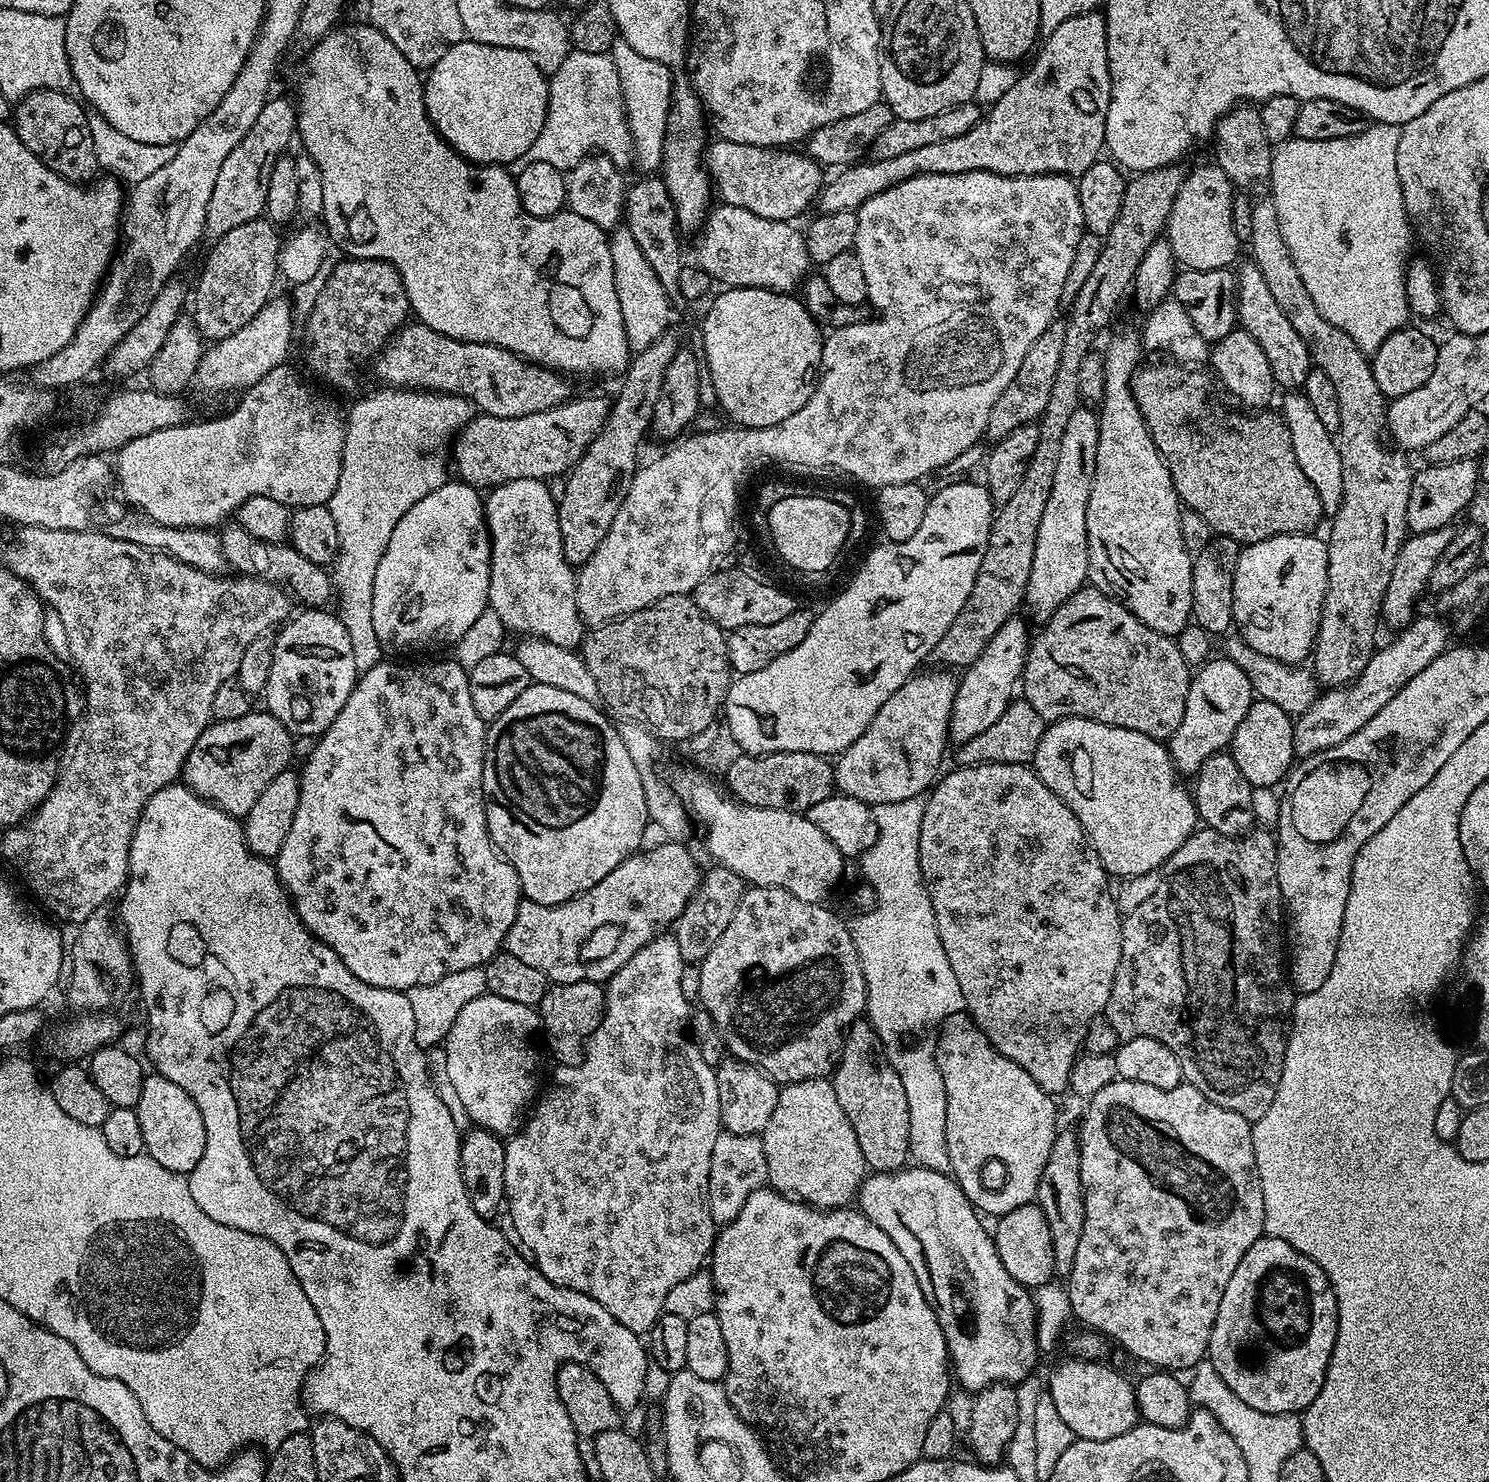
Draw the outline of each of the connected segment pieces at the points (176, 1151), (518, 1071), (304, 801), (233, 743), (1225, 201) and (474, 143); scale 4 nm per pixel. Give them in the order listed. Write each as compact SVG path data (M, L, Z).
M159 1074L144 1078L142 1086L142 1098L135 1106L138 1114L138 1122L142 1122L142 1138L144 1139L144 1150L152 1157L158 1166L166 1166L166 1170L187 1174L202 1162L202 1150L206 1150L206 1126L202 1122L202 1114L190 1094L182 1085L170 1082L166 1077Z
M485 994L462 1006L442 1047L446 1052L447 1067L455 1092L475 1127L484 1128L501 1138L511 1137L517 1131L521 1123L520 1111L527 1106L528 1099L529 1104L533 1099L532 1087L536 1084L536 1040L538 1044L541 1028L537 1009L522 1006L522 1002L509 1002L507 998Z
M455 659L436 660L433 664L387 664L381 662L359 673L352 692L334 722L321 732L304 769L299 769L300 797L290 834L282 842L282 850L274 858L280 883L288 893L296 916L304 927L322 941L363 984L407 993L414 986L426 986L454 974L458 970L479 968L504 948L504 939L514 922L514 914L522 899L520 879L514 866L508 863L492 843L488 819L484 813L484 734L486 722L478 718L474 702L470 702L467 671Z
M249 710L242 718L209 723L184 759L183 783L189 792L215 804L226 815L243 818L258 802L258 794L291 765L292 743L292 733L267 710Z
M1208 162L1201 168L1189 171L1185 175L1182 186L1174 198L1174 206L1170 210L1166 239L1172 248L1172 253L1184 268L1194 270L1218 270L1227 268L1237 263L1236 255L1242 252L1242 242L1234 234L1234 222L1232 221L1232 197L1234 186L1226 178L1226 174L1217 168L1215 163Z
M465 38L459 44L450 46L446 50L446 54L442 54L442 58L438 58L436 65L427 69L423 86L424 108L428 111L428 120L435 126L437 134L452 147L457 156L462 156L465 160L474 164L515 165L516 160L522 158L522 154L526 154L526 150L530 150L530 146L534 146L534 138L538 138L538 134L542 130L542 122L548 113L548 80L545 73L541 72L540 68L532 61L529 53L517 48L486 46Z

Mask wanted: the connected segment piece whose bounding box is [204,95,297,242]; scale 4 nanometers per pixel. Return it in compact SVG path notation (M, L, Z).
M273 95L262 106L258 118L254 118L254 126L226 154L226 162L218 169L218 179L214 182L214 194L210 194L210 206L206 206L206 222L204 234L209 241L215 242L222 234L234 230L234 226L242 226L242 222L261 219L266 212L266 186L270 182L270 170L277 156L297 135L296 104L284 96Z

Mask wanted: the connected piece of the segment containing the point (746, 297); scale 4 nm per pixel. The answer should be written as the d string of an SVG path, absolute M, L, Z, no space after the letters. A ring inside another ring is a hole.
M728 288L721 292L724 293L709 306L708 313L704 316L704 328L702 328L702 335L705 340L705 354L708 359L710 374L713 375L714 390L716 391L719 407L721 409L724 407L728 411L729 418L732 419L729 421L735 422L739 427L772 428L778 422L790 418L790 414L802 410L802 406L806 406L806 402L812 396L821 369L820 359L824 349L822 332L816 329L819 328L817 321L812 319L808 309L795 295L783 292L768 292L764 288Z

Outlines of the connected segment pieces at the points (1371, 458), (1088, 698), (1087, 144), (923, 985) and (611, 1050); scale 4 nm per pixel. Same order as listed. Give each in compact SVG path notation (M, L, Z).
M1264 198L1264 200L1256 200L1252 206L1252 217L1254 218L1254 227L1252 233L1250 233L1250 238L1246 242L1246 248L1252 251L1252 256L1250 256L1251 263L1254 263L1258 266L1258 271L1262 273L1262 279L1266 281L1266 287L1269 288L1270 294L1274 297L1274 302L1278 302L1278 310L1282 310L1282 314L1286 314L1286 318L1290 318L1290 326L1294 326L1294 330L1298 333L1298 338L1302 338L1302 342L1306 342L1306 346L1308 347L1308 354L1312 357L1312 362L1315 367L1318 367L1330 377L1330 382L1334 382L1334 390L1338 393L1338 410L1342 414L1342 422L1340 423L1340 430L1338 433L1338 443L1340 446L1340 457L1342 458L1342 494L1340 495L1340 505L1338 506L1338 510L1334 513L1331 513L1330 520L1332 520L1332 529L1329 530L1327 536L1327 546L1328 546L1328 589L1326 590L1326 598L1324 599L1324 609L1322 610L1322 614L1320 615L1320 628L1316 631L1316 642L1314 645L1314 660L1316 656L1316 668L1314 667L1314 675L1319 681L1321 685L1325 689L1331 690L1333 688L1339 688L1341 686L1347 686L1352 683L1353 680L1356 679L1357 676L1360 675L1360 671L1363 670L1367 664L1368 659L1372 657L1372 653L1374 649L1377 647L1378 641L1376 641L1376 620L1378 624L1378 617L1380 616L1380 603L1384 601L1384 595L1386 594L1386 586L1390 586L1390 574L1394 570L1394 562L1398 558L1398 550L1400 549L1400 545L1404 543L1406 537L1409 535L1410 529L1408 527L1408 503L1410 502L1410 494L1412 493L1412 477L1414 475L1413 469L1408 469L1408 464L1403 460L1402 457L1399 456L1401 453L1399 451L1391 452L1388 448L1383 448L1382 445L1379 444L1380 440L1380 432L1385 431L1386 428L1386 397L1382 394L1382 390L1378 390L1378 382L1374 382L1374 374L1372 373L1372 366L1369 360L1369 357L1361 350L1351 338L1346 335L1344 331L1338 326L1334 326L1334 322L1326 322L1326 318L1322 318L1322 314L1318 314L1318 306L1314 306L1314 298L1310 298L1310 290L1306 290L1306 286L1302 283L1302 274L1298 274L1298 266L1294 266L1294 258L1290 258L1290 250L1286 246L1286 238L1282 238L1282 226L1278 226L1278 210L1274 206L1274 202L1270 198Z
M1091 586L1080 587L1061 608L1052 614L1051 618L1041 628L1044 629L1037 636L1035 633L1028 645L1028 658L1024 662L1022 677L1022 688L1024 684L1022 696L1044 721L1055 722L1064 720L1067 716L1086 718L1122 730L1138 730L1138 734L1146 734L1150 738L1161 742L1168 741L1174 734L1174 730L1178 730L1178 726L1182 722L1182 714L1186 714L1186 694L1192 685L1193 673L1190 671L1189 664L1182 658L1175 639L1158 634L1153 628L1143 624L1132 611L1125 608L1121 601L1111 600L1109 596L1102 594L1097 588Z
M1097 10L1094 12L1083 12L1074 18L1066 18L1066 22L1062 22L1062 26L1058 26L1058 30L1054 30L1054 34L1043 37L1038 51L1031 57L1031 60L1032 65L1019 73L1017 81L1014 82L1014 86L1012 86L1010 90L1007 90L1006 94L1002 95L1000 101L987 109L983 119L968 133L961 134L956 138L950 138L944 142L935 142L931 143L930 146L919 147L918 150L907 151L906 154L901 154L894 158L882 158L881 160L869 159L867 161L868 164L864 164L865 162L857 162L845 167L843 170L837 171L835 175L833 175L837 176L834 177L833 180L831 177L831 179L825 183L818 197L819 211L827 214L829 212L858 210L870 198L890 191L894 186L898 186L902 182L906 182L915 176L949 176L950 174L962 174L963 172L993 172L999 176L1067 176L1069 178L1079 178L1091 164L1101 159L1102 149L1105 147L1104 131L1106 130L1106 114L1110 110L1110 98L1112 97L1112 79L1110 78L1110 70L1108 69L1108 22L1105 13Z
M924 796L906 798L902 802L886 802L872 808L877 826L876 841L859 857L858 863L864 871L867 883L874 893L871 908L861 911L861 916L850 920L852 941L862 962L862 974L866 978L868 991L867 1019L878 1038L884 1044L884 1052L890 1058L902 1086L906 1089L906 1106L910 1110L910 1142L908 1150L911 1159L921 1168L947 1173L948 1143L946 1142L946 1086L936 1065L936 1043L940 1037L942 1022L950 1014L964 1012L962 986L950 970L950 958L942 950L938 938L938 926L934 906L924 885L920 869L920 827L924 813Z
M658 934L649 944L642 946L642 950L638 950L638 954L634 954L634 958L630 958L630 962L626 962L626 966L622 966L617 970L611 978L606 981L606 991L604 993L604 1017L598 1026L598 1030L594 1030L594 1034L588 1039L588 1046L584 1049L584 1061L574 1066L566 1066L565 1064L553 1067L552 1081L548 1084L548 1089L544 1092L544 1097L540 1101L537 1099L536 1113L527 1120L526 1123L505 1143L504 1153L506 1154L506 1186L504 1187L504 1199L506 1201L506 1210L513 1216L515 1229L518 1230L519 1237L523 1242L526 1242L530 1250L534 1250L534 1258L536 1259L536 1269L539 1270L544 1277L550 1282L554 1282L563 1288L569 1288L575 1292L581 1292L590 1297L594 1302L598 1302L606 1310L610 1310L610 1314L614 1314L614 1318L618 1318L618 1322L622 1322L622 1326L629 1332L641 1332L647 1334L652 1331L656 1325L656 1319L660 1317L660 1313L664 1311L664 1303L666 1302L666 1294L670 1294L670 1289L673 1286L678 1286L678 1282L684 1281L685 1278L690 1278L690 1274L701 1271L700 1264L709 1259L712 1250L712 1241L716 1238L718 1231L717 1225L712 1222L710 1214L710 1206L708 1205L708 1187L710 1186L710 1154L714 1154L714 1142L720 1136L722 1125L720 1123L720 1103L718 1102L718 1082L716 1081L716 1069L713 1065L702 1062L702 1054L698 1054L698 1050L694 1046L692 1037L689 1032L690 1024L690 1003L682 996L681 983L679 979L682 975L684 967L684 959L678 950L678 942L675 935Z

